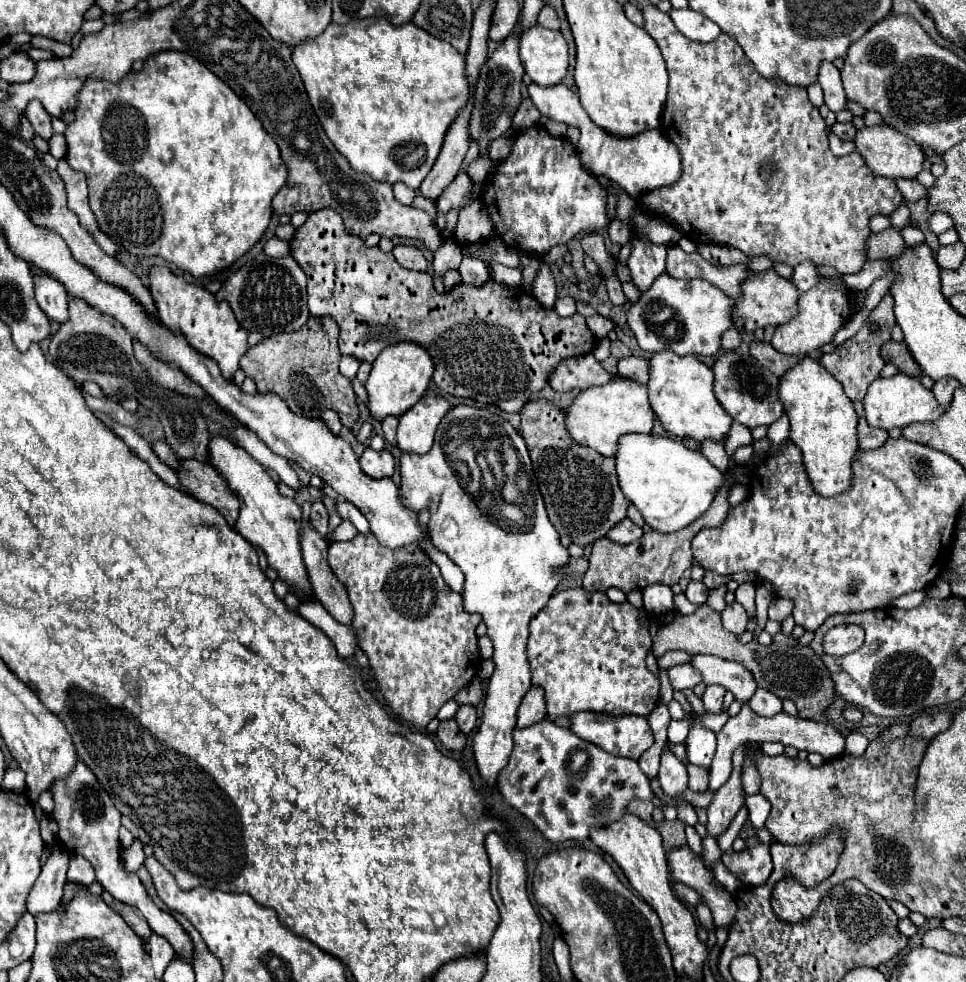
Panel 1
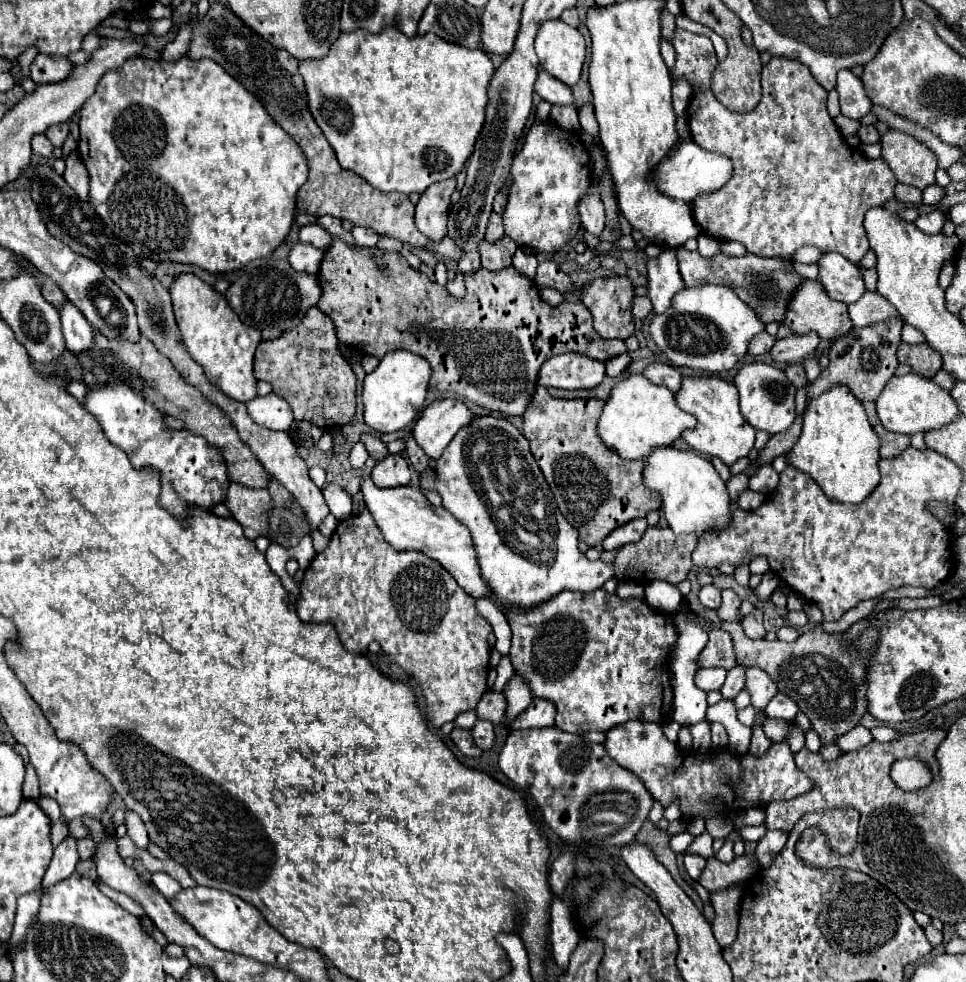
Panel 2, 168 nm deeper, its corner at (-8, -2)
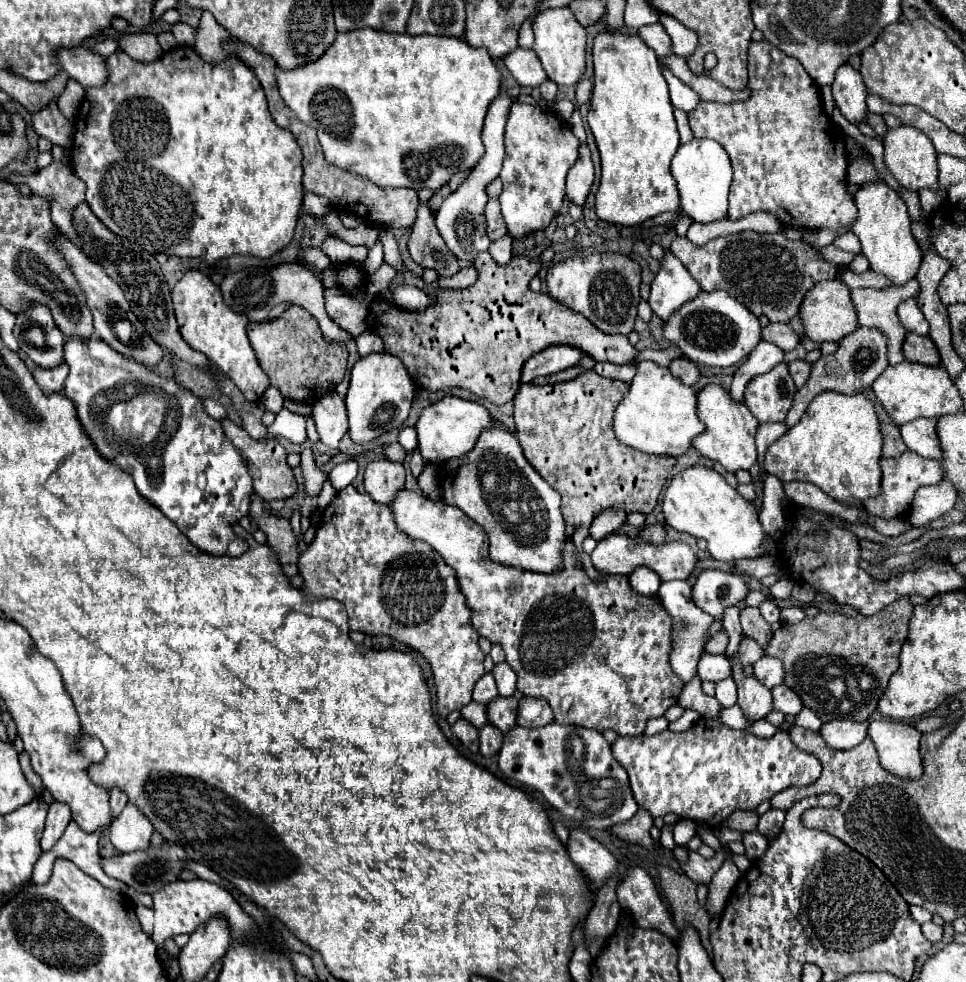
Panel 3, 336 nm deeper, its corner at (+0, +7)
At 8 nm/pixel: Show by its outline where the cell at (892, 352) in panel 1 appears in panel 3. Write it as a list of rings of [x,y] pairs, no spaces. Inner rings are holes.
[[[912,332],[906,334],[902,352],[908,362],[918,362],[918,364],[930,364],[936,366],[940,364],[940,354],[934,346],[934,342],[928,336],[916,336]]]

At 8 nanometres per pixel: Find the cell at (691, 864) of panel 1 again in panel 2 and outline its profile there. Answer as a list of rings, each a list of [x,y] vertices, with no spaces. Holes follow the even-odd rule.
[[[686,855],[686,857],[684,857],[684,865],[686,865],[688,875],[690,875],[692,879],[698,879],[700,873],[704,871],[704,867],[706,867],[706,859],[700,857],[700,855]]]

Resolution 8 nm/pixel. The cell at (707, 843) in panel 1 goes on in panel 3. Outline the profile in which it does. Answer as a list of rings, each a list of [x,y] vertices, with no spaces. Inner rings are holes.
[[[665,824],[661,829],[661,836],[659,839],[659,843],[671,851],[676,847],[676,843],[673,839],[673,828],[674,826]]]

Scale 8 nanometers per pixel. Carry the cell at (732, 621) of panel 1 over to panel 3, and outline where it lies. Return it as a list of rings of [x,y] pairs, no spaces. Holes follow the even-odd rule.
[[[744,608],[740,614],[740,622],[742,622],[742,630],[748,638],[756,640],[760,646],[764,646],[770,638],[772,638],[772,630],[766,624],[766,620],[762,618],[758,608]]]

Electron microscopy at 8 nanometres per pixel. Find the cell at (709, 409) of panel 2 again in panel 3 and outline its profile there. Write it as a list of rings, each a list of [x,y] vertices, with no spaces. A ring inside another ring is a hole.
[[[718,384],[704,386],[698,394],[698,416],[704,422],[706,430],[696,436],[694,448],[714,462],[720,462],[728,472],[736,472],[740,468],[750,470],[756,464],[756,446],[754,446],[754,432],[758,428],[758,420],[750,414],[750,410],[742,402],[734,402],[728,396],[728,390]]]

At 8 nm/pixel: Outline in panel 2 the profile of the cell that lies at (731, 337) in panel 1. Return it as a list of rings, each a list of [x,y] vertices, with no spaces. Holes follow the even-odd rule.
[[[766,331],[758,333],[752,341],[750,341],[750,347],[748,347],[748,353],[750,355],[762,355],[762,353],[768,353],[770,347],[776,343],[776,337],[774,335],[768,335]]]

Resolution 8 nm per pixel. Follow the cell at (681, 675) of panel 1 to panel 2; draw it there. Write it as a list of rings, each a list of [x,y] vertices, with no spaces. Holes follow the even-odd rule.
[[[722,667],[700,669],[700,673],[696,673],[696,685],[704,691],[720,689],[724,685],[724,679],[726,679],[726,669],[722,669]]]

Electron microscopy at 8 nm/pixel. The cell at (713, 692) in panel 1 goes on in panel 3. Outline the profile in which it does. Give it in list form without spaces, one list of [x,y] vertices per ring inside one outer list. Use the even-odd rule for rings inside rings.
[[[744,636],[742,638],[742,642],[740,642],[740,648],[738,648],[738,652],[736,652],[736,660],[740,660],[740,664],[742,666],[746,666],[746,664],[754,664],[756,660],[760,660],[764,656],[764,652],[762,652],[762,648],[760,648],[760,644],[756,642],[756,640],[752,640],[752,638],[748,638],[748,636]]]

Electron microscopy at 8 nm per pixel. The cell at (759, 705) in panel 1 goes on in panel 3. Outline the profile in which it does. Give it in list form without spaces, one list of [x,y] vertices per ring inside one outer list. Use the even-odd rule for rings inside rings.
[[[776,686],[772,692],[772,708],[782,714],[798,714],[802,710],[802,700],[786,686]]]

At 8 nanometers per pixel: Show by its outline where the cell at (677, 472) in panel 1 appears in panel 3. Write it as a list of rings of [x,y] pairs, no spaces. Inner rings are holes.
[[[690,466],[670,480],[668,488],[664,490],[662,514],[670,528],[686,532],[694,538],[704,538],[708,542],[708,550],[712,552],[710,556],[716,560],[736,562],[740,558],[756,558],[762,552],[774,554],[778,550],[776,542],[764,546],[766,532],[758,522],[754,506],[732,486],[728,486],[714,468],[708,466]]]

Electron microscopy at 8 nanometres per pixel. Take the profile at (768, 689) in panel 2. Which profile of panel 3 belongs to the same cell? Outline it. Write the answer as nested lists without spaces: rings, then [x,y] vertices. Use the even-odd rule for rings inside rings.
[[[764,656],[754,664],[754,674],[756,674],[756,680],[760,680],[760,684],[764,684],[766,688],[774,688],[784,680],[782,662],[770,656]]]

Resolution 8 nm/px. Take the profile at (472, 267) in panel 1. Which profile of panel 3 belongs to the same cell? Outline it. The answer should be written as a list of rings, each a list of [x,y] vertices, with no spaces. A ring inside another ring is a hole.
[[[500,92],[494,102],[488,108],[486,120],[484,120],[484,130],[482,130],[482,142],[486,146],[484,156],[480,162],[470,170],[468,178],[458,186],[456,192],[452,192],[436,212],[436,226],[440,236],[446,240],[446,246],[456,254],[456,258],[472,262],[478,252],[484,252],[490,244],[490,238],[486,236],[486,220],[484,220],[484,206],[488,202],[486,186],[498,178],[502,160],[504,160],[504,128],[508,122],[508,112],[510,104],[514,104],[512,96],[508,92]]]

